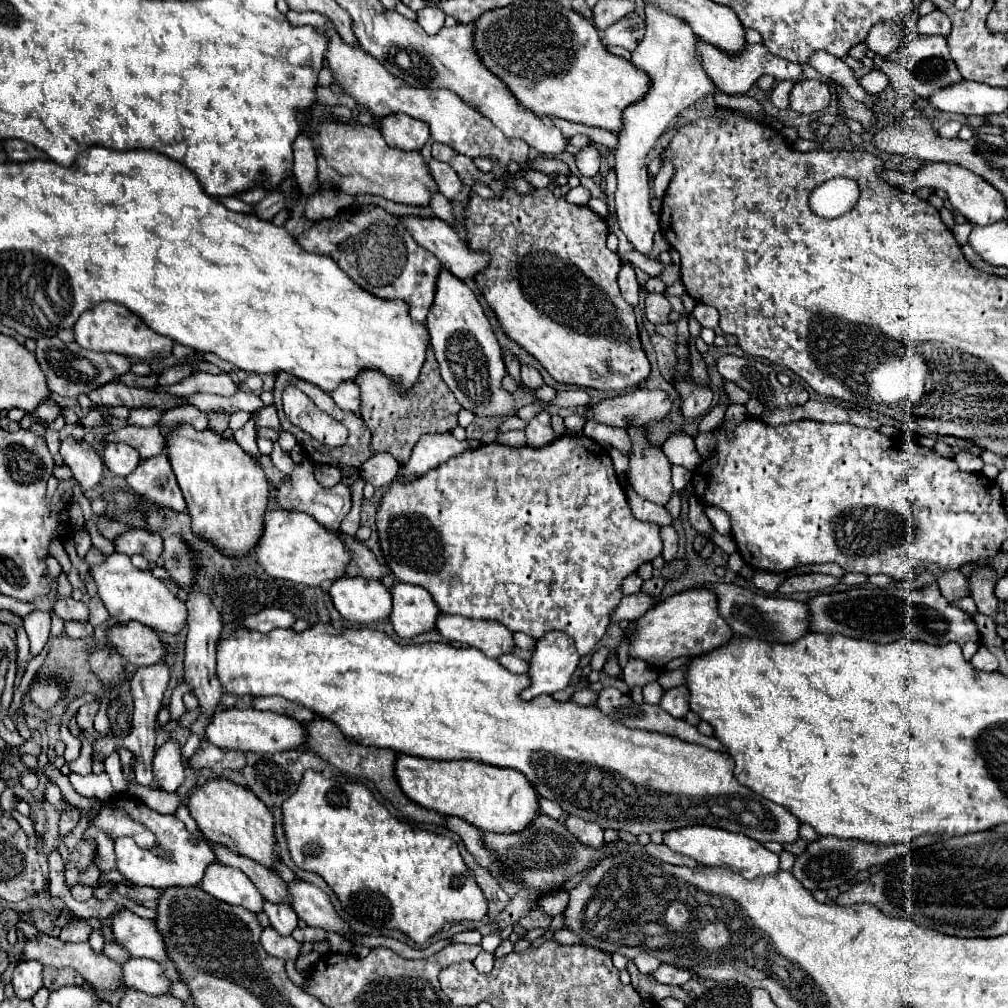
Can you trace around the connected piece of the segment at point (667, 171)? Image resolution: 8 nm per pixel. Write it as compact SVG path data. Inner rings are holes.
M665 163L654 178L654 197L662 198L673 175L674 165Z

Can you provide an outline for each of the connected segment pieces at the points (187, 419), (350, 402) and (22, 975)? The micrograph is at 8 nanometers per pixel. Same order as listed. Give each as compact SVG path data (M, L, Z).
M180 405L180 407L174 407L170 411L166 411L166 415L162 417L160 421L160 427L168 429L168 427L176 427L176 425L182 425L182 423L190 423L194 425L196 429L208 429L208 417L210 413L226 413L224 409L210 409L210 411L200 411L198 407L194 405Z
M342 381L332 393L330 397L336 401L338 407L342 407L344 411L354 411L358 413L358 407L360 407L360 391L354 383L350 381Z
M20 961L14 969L12 985L20 999L32 999L42 987L42 965L38 961Z

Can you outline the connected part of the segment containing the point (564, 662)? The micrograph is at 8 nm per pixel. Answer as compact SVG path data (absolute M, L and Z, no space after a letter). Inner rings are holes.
M550 631L536 641L532 659L528 663L530 685L520 693L522 699L534 699L542 693L552 695L566 689L572 673L576 671L580 655L572 639L560 631Z

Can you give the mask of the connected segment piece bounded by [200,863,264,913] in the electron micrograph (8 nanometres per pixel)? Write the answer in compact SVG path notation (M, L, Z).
M210 863L200 887L230 905L240 905L246 907L252 913L262 911L262 901L264 897L258 893L258 889L252 885L252 881L238 869L224 867L220 863Z

